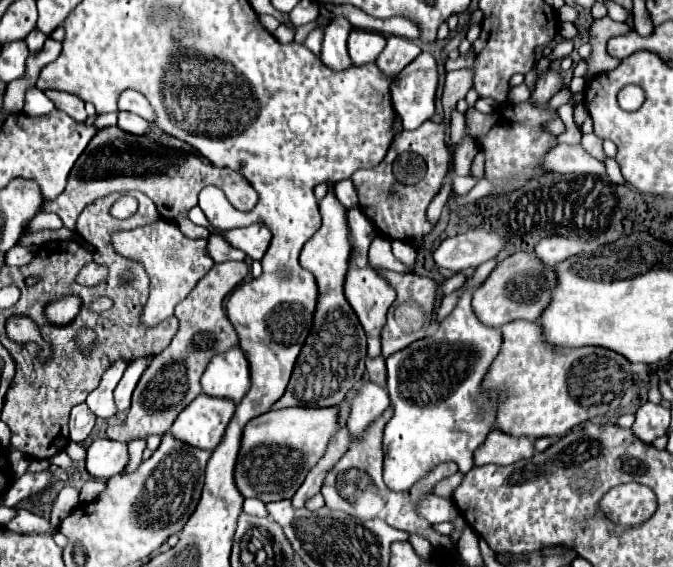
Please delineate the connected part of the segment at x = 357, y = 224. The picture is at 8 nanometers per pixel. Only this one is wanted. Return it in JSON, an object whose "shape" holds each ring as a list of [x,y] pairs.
{"shape":[[[360,208],[348,210],[348,224],[350,224],[350,236],[352,236],[352,264],[354,266],[368,266],[368,246],[372,238],[376,236],[372,222],[362,214]]]}

